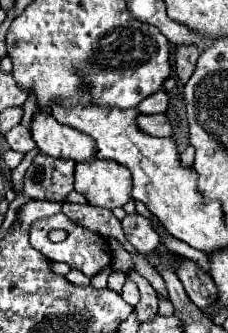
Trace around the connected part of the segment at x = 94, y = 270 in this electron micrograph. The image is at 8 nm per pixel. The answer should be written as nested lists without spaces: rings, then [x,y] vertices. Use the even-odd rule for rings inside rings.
[[[61,212],[61,214],[55,214],[53,218],[45,218],[45,220],[41,220],[41,222],[35,222],[29,240],[33,242],[33,248],[41,250],[41,254],[45,254],[49,260],[53,260],[53,262],[67,262],[67,264],[71,264],[71,268],[81,270],[81,272],[87,274],[89,278],[95,276],[95,274],[99,274],[105,266],[111,264],[111,250],[109,250],[109,244],[103,240],[103,236],[99,236],[99,234],[95,234],[95,232],[91,232],[91,230],[85,230],[85,228],[77,226],[77,224],[71,222],[63,212]],[[55,228],[63,228],[63,230],[69,232],[69,236],[67,236],[65,242],[53,244],[53,242],[49,240],[49,232],[55,230]]]

